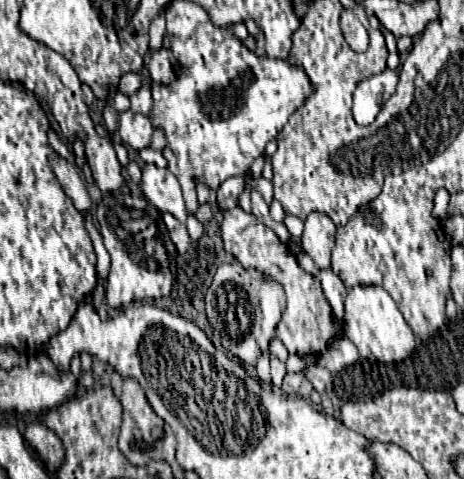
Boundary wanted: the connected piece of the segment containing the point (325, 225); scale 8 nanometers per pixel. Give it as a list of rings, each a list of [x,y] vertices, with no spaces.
[[[322,212],[308,214],[302,234],[302,248],[318,268],[330,268],[330,250],[334,246],[334,222]]]

